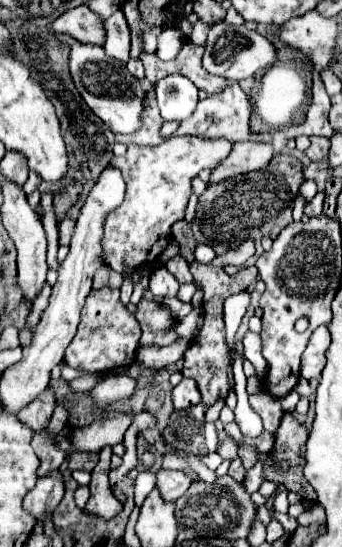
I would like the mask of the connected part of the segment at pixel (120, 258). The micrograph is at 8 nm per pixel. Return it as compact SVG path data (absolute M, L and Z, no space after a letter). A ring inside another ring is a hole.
M169 137L165 143L157 147L139 147L129 145L127 153L123 157L113 157L109 165L117 167L123 173L123 179L127 183L125 201L115 209L109 211L103 225L103 243L105 249L105 265L115 269L117 273L125 273L129 269L137 269L141 265L153 263L171 243L171 225L177 219L185 217L187 199L191 195L191 179L201 169L215 169L231 151L233 143L225 139L199 139L199 137Z

